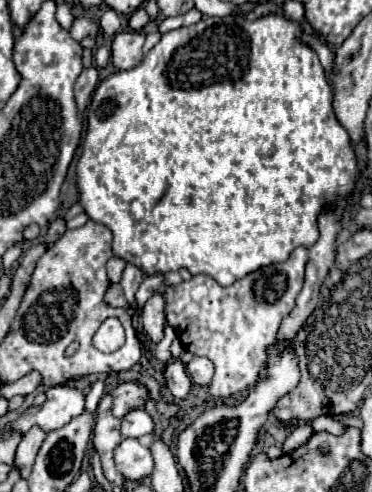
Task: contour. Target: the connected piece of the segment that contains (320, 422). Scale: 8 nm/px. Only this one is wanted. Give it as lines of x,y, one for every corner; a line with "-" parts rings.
320,416
320,418
312,420
312,426
314,426
316,432
324,430
324,432
330,432
330,434
334,434
334,436
342,436
342,434
346,432
346,428
348,428
346,424
338,422
338,420
332,418
332,416

